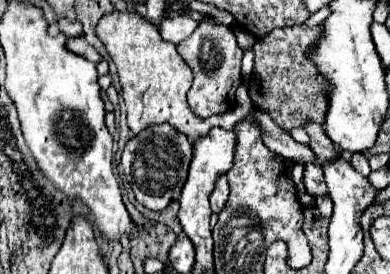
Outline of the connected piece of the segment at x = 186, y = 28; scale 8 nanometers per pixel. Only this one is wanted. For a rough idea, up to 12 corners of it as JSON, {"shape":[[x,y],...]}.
{"shape":[[169,16],[159,26],[165,40],[179,44],[199,26],[189,16]]}

